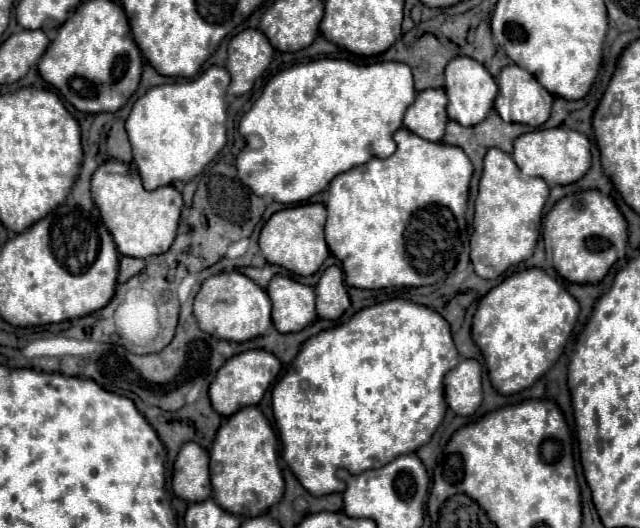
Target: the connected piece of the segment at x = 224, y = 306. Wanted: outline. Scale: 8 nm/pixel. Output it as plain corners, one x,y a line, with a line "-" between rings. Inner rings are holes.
223,272
203,282
199,294
195,296
193,314
203,332
221,340
247,342
251,338
263,336
271,326
271,300
267,292
261,286
257,286
251,278
239,272

